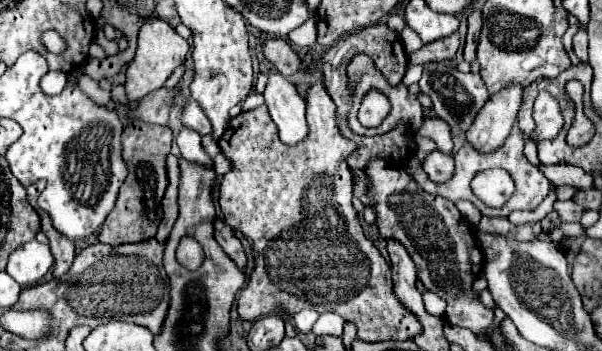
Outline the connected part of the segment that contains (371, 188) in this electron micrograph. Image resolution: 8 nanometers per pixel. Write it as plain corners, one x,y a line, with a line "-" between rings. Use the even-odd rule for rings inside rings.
379,156
369,160
369,164
365,166
365,174
367,198
375,208
381,238
401,240
417,266
417,278
421,280
421,284
447,302
449,324
469,328
475,334
485,330
493,322
493,312
487,310
471,292
471,284
481,272
481,252
477,250
477,246
475,250
471,250
471,228
459,214
455,204
447,198
423,192
401,166
391,166
-
471,256
475,256
473,266

